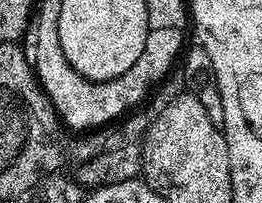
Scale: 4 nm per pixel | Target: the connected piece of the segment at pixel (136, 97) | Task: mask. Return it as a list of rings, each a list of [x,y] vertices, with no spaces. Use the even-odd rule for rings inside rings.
[[[181,28],[150,29],[148,37],[145,38],[143,52],[136,57],[136,62],[131,69],[126,70],[119,79],[107,79],[95,85],[89,85],[73,70],[62,71],[62,81],[52,81],[52,87],[56,89],[62,87],[62,99],[50,97],[50,103],[53,104],[63,124],[72,131],[73,129],[76,131],[94,129],[116,120],[140,104],[145,99],[148,90],[158,84],[173,65],[175,68],[185,48],[183,34],[185,32]]]

